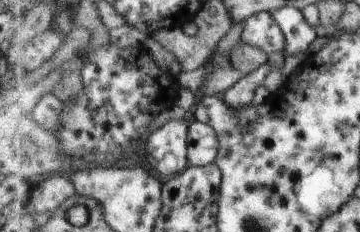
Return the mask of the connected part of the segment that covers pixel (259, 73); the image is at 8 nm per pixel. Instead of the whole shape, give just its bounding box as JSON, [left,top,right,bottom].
[224,64,268,113]

